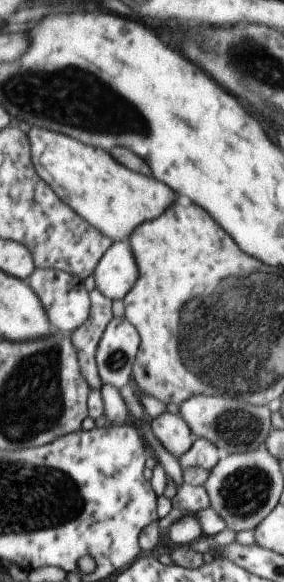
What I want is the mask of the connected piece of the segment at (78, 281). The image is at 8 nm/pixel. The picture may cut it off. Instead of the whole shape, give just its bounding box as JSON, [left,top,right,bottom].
[29,269,92,333]

